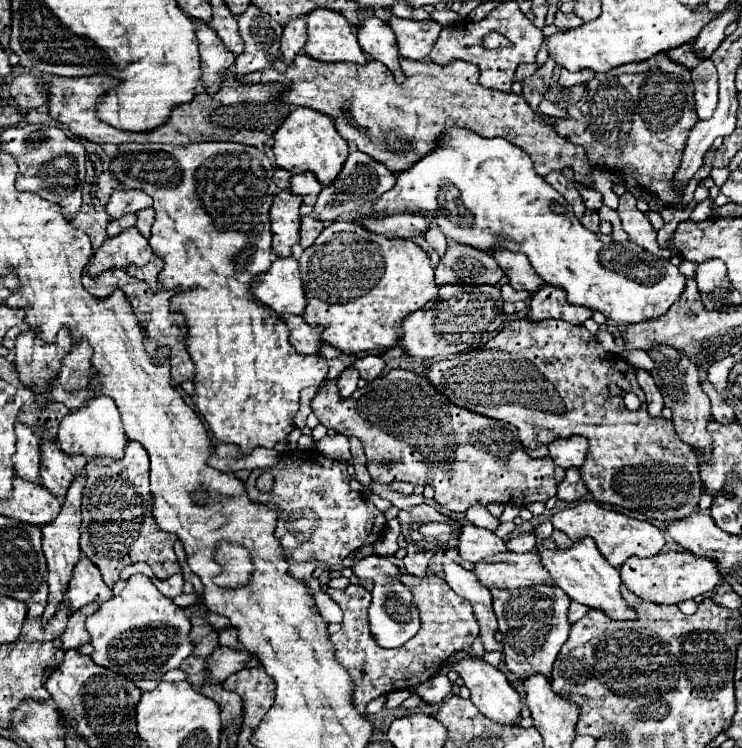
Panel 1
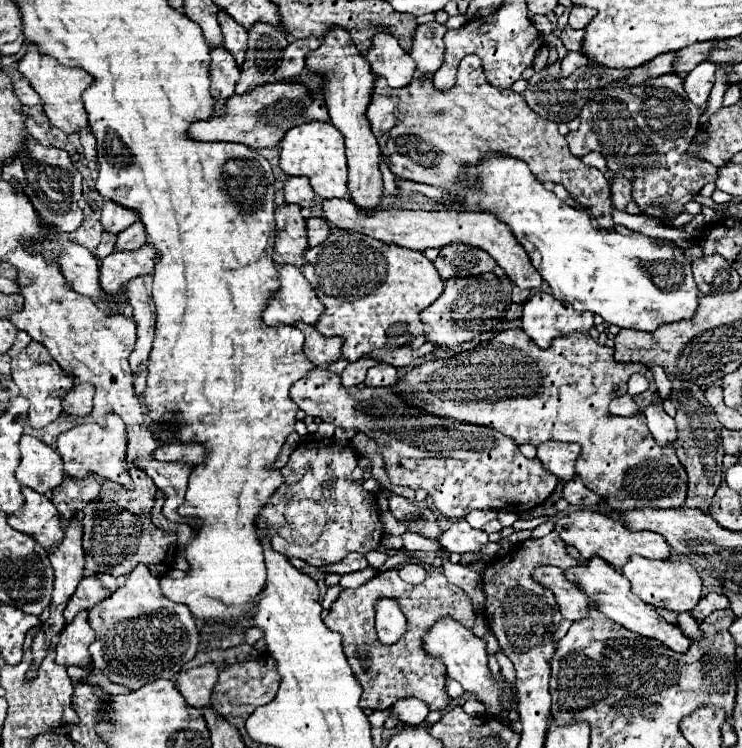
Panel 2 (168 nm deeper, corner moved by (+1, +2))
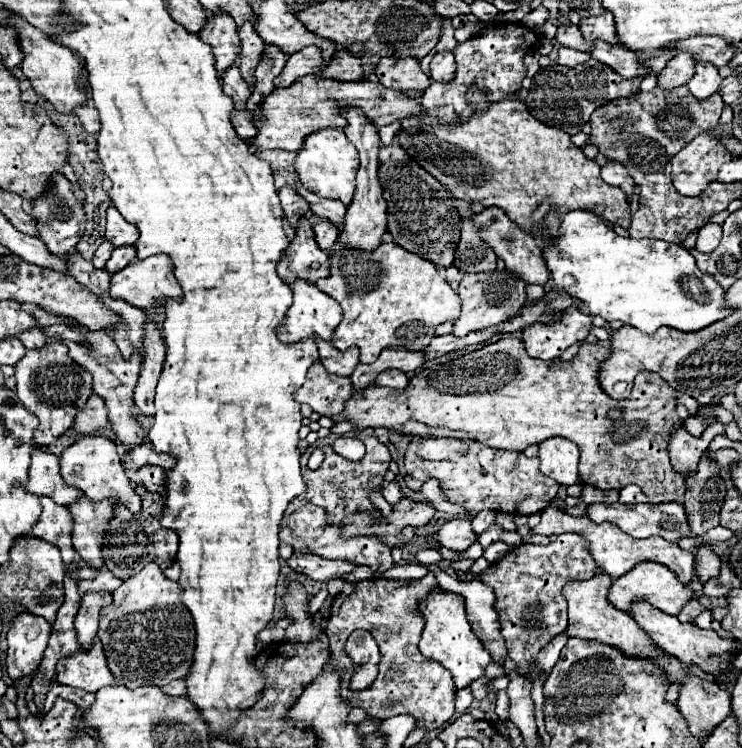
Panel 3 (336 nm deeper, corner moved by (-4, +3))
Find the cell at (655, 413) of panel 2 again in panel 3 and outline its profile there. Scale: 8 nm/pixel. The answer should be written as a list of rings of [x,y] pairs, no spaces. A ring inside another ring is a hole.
[[[720,422],[709,426],[702,437],[690,435],[684,425],[674,427],[674,431],[670,433],[670,439],[668,439],[668,451],[670,451],[670,459],[674,463],[674,469],[682,475],[688,475],[688,471],[696,469],[702,451],[708,449],[708,443],[716,435],[724,432],[725,426]]]

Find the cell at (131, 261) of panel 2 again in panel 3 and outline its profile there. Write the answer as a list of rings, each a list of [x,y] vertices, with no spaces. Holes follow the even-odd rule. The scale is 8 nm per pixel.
[[[152,255],[148,259],[136,259],[122,271],[114,273],[110,281],[110,297],[146,309],[152,305],[152,301],[158,301],[162,305],[166,299],[182,299],[182,289],[174,277],[174,265],[168,255]]]

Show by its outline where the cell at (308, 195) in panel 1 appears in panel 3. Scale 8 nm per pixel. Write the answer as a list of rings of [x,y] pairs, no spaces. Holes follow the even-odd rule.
[[[284,185],[280,191],[278,191],[278,197],[280,197],[280,203],[282,203],[282,209],[284,209],[284,215],[286,219],[290,221],[292,227],[296,227],[296,221],[306,213],[310,211],[310,203],[306,203],[306,199],[302,199],[298,195],[298,191],[290,185]]]

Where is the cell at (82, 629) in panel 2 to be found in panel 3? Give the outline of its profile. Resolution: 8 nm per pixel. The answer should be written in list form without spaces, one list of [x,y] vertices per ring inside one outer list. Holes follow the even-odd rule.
[[[96,637],[90,649],[78,649],[70,657],[62,657],[56,665],[58,683],[80,687],[86,691],[98,691],[106,685],[116,685],[114,675],[106,665],[102,643]]]

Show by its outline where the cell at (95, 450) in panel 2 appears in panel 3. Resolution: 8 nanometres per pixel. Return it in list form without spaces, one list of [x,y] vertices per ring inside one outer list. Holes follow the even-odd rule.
[[[82,435],[76,443],[68,445],[60,455],[60,467],[62,477],[78,487],[88,499],[100,501],[100,499],[120,499],[132,513],[140,511],[140,495],[134,491],[130,479],[124,473],[124,467],[120,463],[116,443],[102,435]]]

